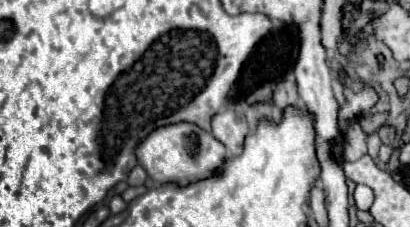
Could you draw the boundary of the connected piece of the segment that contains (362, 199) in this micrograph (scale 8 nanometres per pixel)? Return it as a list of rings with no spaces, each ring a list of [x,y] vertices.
[[[356,185],[356,189],[354,189],[354,201],[356,201],[358,209],[368,211],[372,207],[372,201],[374,201],[372,189],[368,185]]]

